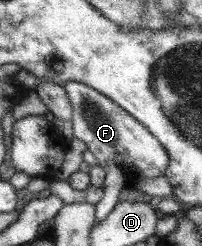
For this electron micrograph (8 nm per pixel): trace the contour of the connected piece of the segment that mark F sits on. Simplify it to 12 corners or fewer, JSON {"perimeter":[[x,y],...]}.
{"perimeter":[[80,82],[64,88],[74,138],[127,184],[165,176],[168,151],[130,113]]}

